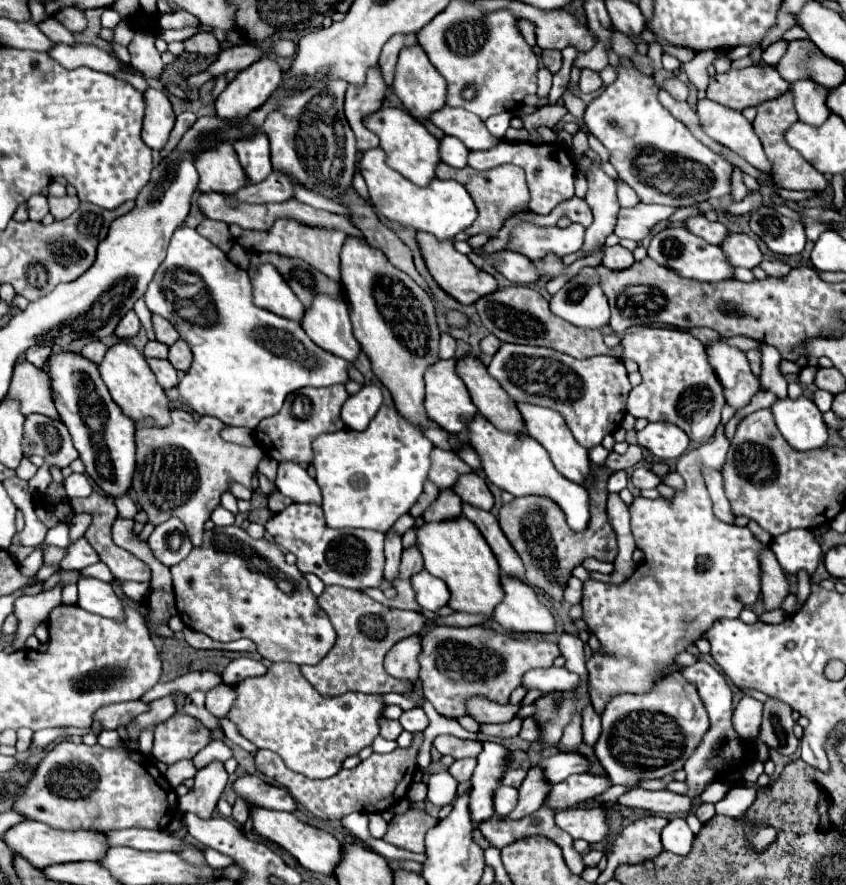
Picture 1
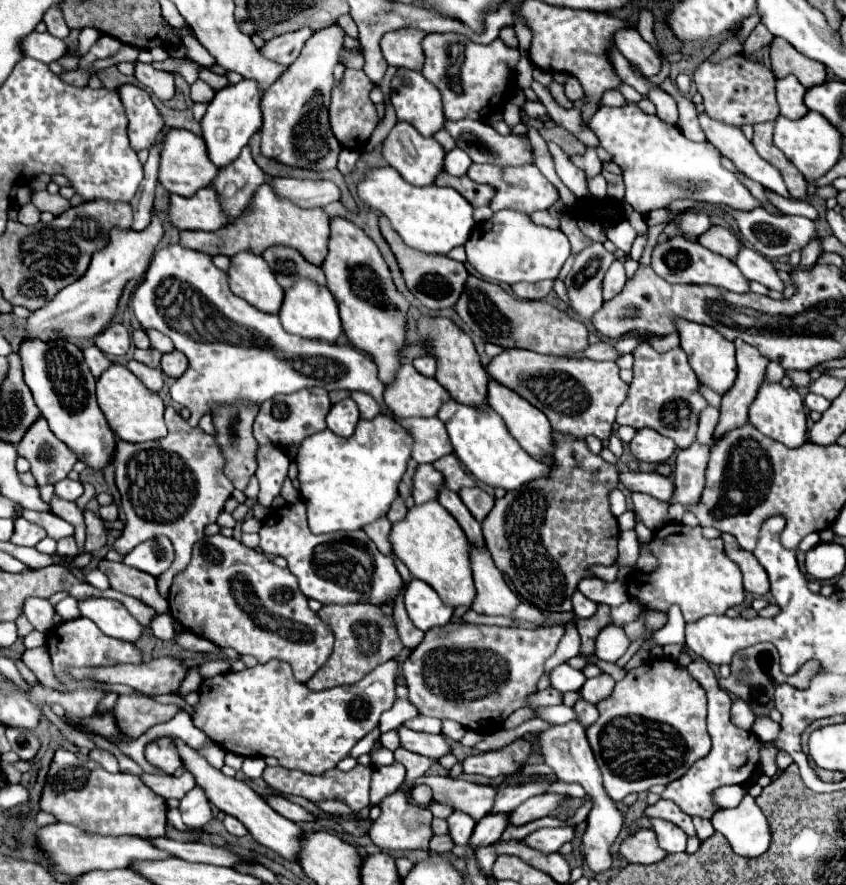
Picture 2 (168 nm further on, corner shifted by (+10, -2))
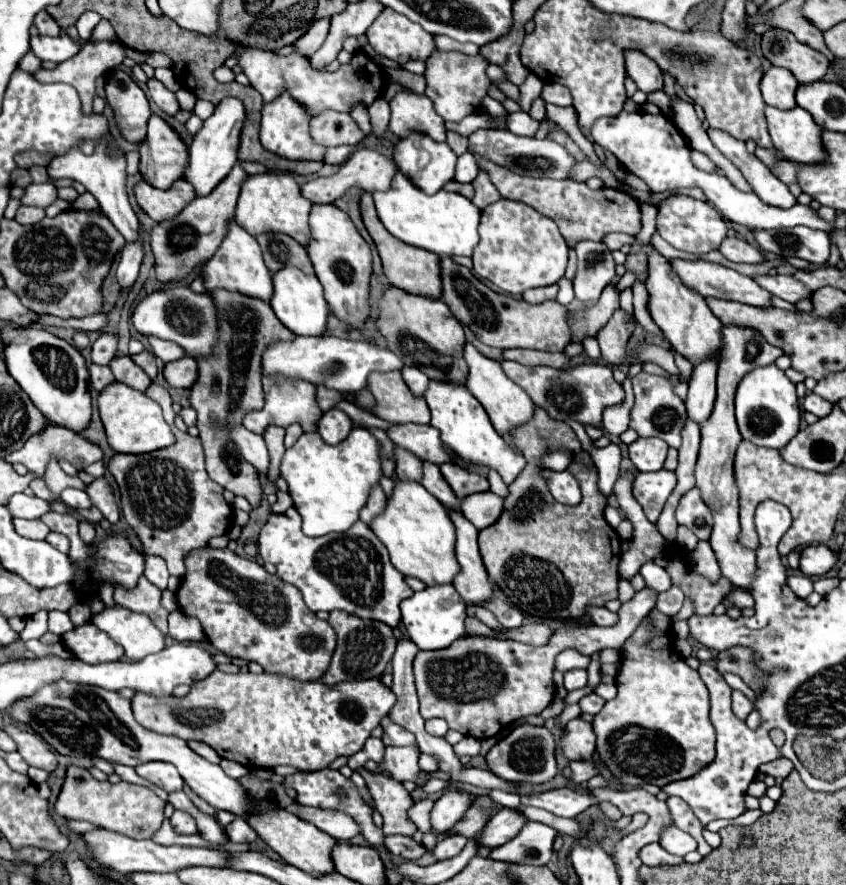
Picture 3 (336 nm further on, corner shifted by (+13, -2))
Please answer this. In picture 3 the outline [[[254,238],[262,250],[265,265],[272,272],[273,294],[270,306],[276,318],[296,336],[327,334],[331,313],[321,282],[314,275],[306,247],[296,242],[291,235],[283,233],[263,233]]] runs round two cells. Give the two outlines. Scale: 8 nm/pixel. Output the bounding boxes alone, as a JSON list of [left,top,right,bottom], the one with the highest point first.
[[255,233,314,274],[270,266,331,336]]

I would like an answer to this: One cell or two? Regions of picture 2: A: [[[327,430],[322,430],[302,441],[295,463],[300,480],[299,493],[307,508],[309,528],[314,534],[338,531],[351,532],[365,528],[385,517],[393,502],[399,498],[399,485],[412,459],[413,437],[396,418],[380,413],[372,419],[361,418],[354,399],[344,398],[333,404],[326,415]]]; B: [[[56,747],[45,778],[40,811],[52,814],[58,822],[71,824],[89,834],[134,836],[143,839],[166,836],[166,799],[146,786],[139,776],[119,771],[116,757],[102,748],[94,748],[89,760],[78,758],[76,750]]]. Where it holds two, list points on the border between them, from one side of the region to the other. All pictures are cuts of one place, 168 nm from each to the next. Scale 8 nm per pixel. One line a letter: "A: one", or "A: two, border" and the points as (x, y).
A: two, border (360, 417), (354, 430), (347, 437), (343, 437), (329, 428), (327, 429)
B: two, border (89, 759), (97, 761), (109, 771), (118, 771)

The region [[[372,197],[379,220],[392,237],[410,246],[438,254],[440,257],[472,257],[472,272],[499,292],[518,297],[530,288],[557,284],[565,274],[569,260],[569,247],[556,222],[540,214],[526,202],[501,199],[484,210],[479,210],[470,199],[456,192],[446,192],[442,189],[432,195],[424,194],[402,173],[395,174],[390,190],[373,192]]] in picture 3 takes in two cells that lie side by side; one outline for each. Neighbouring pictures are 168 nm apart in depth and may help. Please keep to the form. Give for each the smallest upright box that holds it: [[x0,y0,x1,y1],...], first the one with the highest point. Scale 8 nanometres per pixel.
[[372,173,482,257],[472,199,569,296]]

